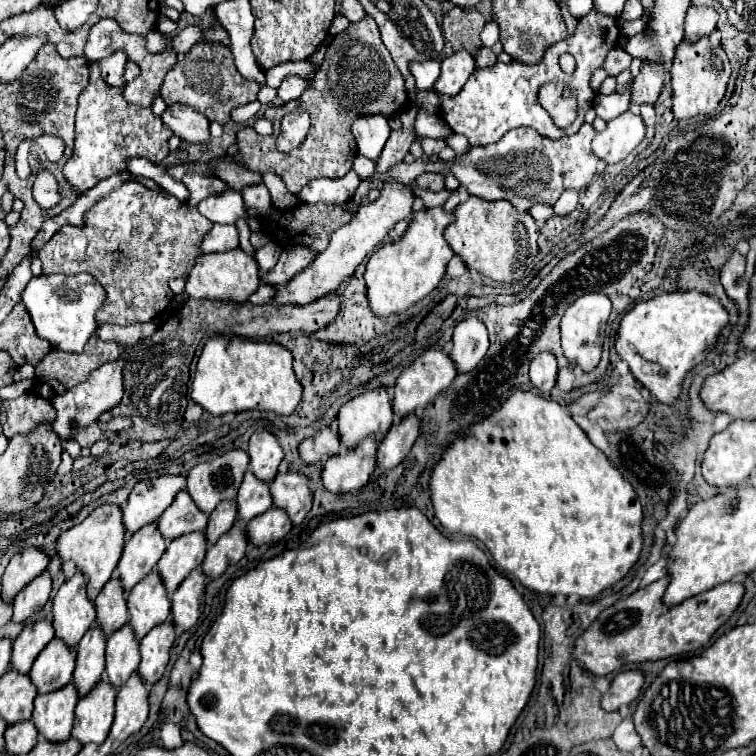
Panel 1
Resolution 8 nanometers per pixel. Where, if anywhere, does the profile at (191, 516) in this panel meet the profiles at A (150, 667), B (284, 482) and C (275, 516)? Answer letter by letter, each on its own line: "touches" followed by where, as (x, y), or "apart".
A: apart
B: apart
C: apart

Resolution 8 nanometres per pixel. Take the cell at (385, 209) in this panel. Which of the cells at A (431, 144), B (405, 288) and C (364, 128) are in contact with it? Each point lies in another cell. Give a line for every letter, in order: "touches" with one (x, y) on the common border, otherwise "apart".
A: apart
B: touches (375, 250)
C: apart

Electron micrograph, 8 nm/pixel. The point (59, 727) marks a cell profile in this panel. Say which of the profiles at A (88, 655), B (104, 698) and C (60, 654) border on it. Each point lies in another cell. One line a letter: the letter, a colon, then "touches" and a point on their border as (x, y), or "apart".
A: touches (75, 687)
B: touches (74, 717)
C: touches (55, 690)

